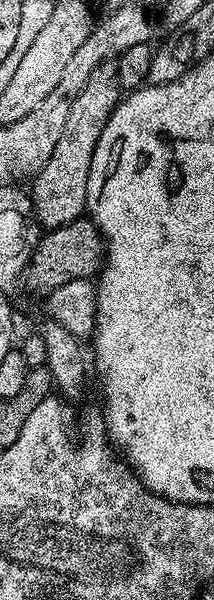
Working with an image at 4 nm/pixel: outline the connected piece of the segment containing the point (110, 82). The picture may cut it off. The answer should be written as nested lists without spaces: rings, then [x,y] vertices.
[[[107,59],[89,73],[89,81],[85,81],[85,89],[81,89],[77,101],[73,101],[73,109],[69,109],[69,118],[66,119],[65,129],[57,140],[56,147],[53,148],[53,157],[49,157],[49,161],[45,161],[45,165],[33,176],[29,196],[34,220],[40,228],[64,227],[65,224],[73,222],[86,212],[89,169],[93,161],[93,153],[120,98],[117,65],[115,59]]]

